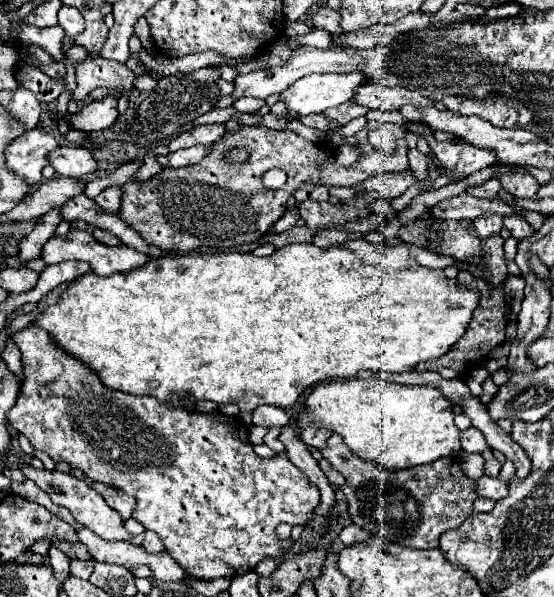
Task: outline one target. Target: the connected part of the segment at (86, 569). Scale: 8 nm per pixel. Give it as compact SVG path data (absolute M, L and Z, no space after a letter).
M70 560L70 574L80 578L80 580L88 580L90 574L94 570L94 562L82 562L82 560Z

